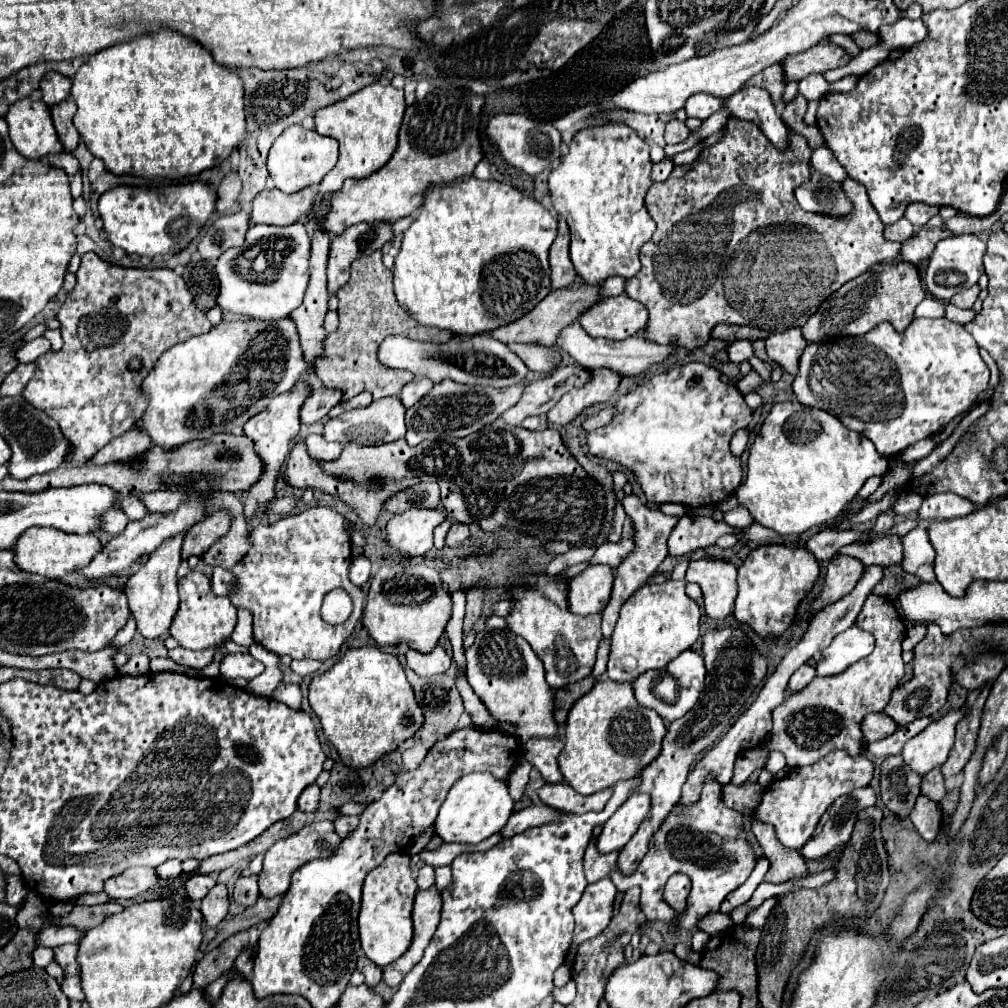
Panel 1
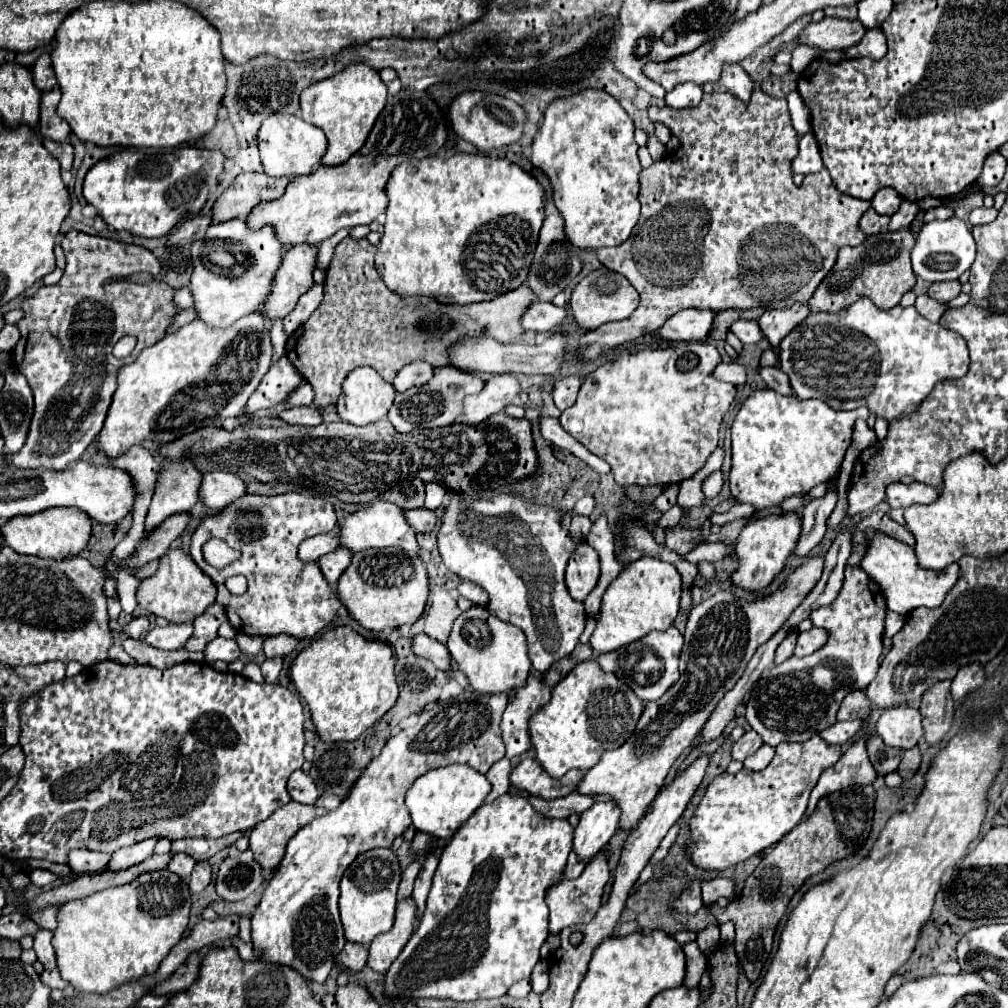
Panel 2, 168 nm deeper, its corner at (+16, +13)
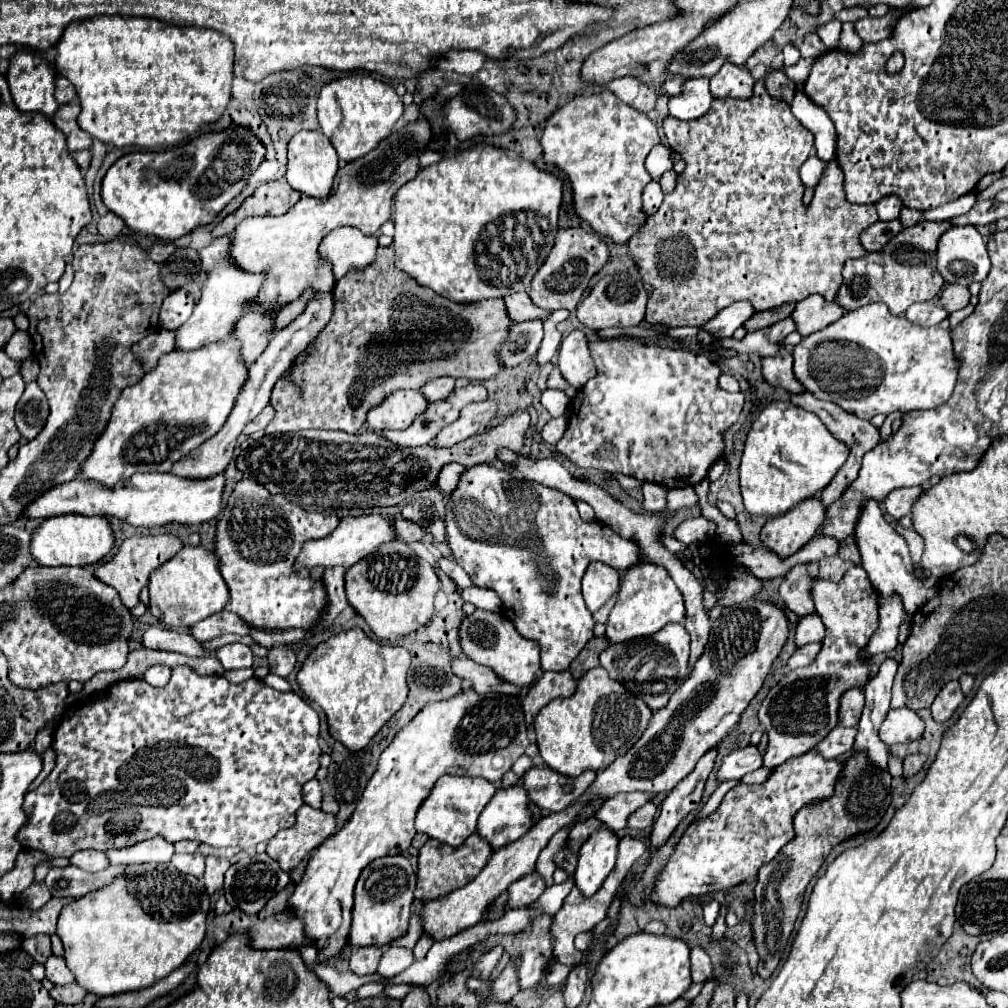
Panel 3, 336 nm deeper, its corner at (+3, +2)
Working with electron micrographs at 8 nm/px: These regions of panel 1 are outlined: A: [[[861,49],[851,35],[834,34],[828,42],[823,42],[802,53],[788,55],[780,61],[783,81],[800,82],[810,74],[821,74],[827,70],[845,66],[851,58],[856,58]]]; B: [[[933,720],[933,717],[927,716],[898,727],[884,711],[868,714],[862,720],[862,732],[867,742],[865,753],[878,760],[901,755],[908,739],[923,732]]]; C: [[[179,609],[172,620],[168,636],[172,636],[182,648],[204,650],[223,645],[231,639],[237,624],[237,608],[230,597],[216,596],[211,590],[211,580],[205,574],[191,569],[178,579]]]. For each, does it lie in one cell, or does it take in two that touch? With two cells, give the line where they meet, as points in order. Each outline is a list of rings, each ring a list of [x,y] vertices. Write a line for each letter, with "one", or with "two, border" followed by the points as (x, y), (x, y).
A: two, border (828, 42), (838, 45), (851, 57)
B: two, border (897, 726), (892, 733), (882, 739), (867, 743)
C: one

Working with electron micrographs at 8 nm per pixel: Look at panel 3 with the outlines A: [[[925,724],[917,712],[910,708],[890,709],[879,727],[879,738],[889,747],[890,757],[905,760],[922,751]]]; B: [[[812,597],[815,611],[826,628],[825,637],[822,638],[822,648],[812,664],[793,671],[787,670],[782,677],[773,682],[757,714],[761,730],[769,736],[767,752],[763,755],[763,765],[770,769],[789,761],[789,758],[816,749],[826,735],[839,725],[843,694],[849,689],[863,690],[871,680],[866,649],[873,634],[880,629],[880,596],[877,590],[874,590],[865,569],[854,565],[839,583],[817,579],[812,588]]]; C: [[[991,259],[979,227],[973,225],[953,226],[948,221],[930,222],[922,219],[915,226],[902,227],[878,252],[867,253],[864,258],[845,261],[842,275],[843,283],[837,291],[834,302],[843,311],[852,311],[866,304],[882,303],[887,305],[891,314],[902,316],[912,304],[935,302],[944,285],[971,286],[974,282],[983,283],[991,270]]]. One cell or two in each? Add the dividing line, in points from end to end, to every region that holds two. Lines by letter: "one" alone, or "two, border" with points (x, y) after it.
A: two, border (920, 741), (913, 740), (903, 744), (892, 743), (888, 746)
B: one
C: two, border (951, 227), (938, 239), (935, 253), (935, 269), (945, 283)

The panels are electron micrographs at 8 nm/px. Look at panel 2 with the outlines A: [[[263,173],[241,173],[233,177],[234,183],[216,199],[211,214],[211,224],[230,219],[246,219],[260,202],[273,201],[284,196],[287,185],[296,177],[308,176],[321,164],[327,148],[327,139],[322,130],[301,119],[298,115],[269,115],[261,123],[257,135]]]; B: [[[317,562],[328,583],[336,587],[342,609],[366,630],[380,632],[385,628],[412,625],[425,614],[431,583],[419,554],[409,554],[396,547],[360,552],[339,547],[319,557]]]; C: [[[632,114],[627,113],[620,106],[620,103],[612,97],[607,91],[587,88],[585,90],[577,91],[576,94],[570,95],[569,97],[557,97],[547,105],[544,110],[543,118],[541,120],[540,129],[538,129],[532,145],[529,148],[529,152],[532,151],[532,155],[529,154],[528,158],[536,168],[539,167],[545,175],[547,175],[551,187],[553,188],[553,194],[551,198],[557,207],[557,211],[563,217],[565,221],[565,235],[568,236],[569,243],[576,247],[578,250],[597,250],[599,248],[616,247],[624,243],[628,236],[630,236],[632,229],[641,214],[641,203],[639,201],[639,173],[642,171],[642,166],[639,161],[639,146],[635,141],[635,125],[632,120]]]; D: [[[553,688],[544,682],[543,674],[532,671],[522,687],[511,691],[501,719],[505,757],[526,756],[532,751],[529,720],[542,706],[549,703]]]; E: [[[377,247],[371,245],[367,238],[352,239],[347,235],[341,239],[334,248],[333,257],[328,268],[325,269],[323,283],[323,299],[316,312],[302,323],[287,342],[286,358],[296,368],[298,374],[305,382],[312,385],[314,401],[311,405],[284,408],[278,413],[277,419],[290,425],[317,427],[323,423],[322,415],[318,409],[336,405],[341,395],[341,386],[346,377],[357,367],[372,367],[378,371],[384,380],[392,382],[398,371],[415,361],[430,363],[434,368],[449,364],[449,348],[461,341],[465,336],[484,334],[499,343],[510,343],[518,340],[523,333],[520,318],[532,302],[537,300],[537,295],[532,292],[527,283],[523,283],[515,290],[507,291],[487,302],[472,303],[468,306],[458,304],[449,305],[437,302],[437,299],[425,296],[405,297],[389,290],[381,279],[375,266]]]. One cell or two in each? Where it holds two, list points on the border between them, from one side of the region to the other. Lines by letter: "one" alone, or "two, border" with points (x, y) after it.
A: two, border (264, 172), (269, 176), (285, 176), (290, 180)
B: two, border (353, 552), (349, 563), (339, 576), (336, 586)
C: one
D: one
E: one

